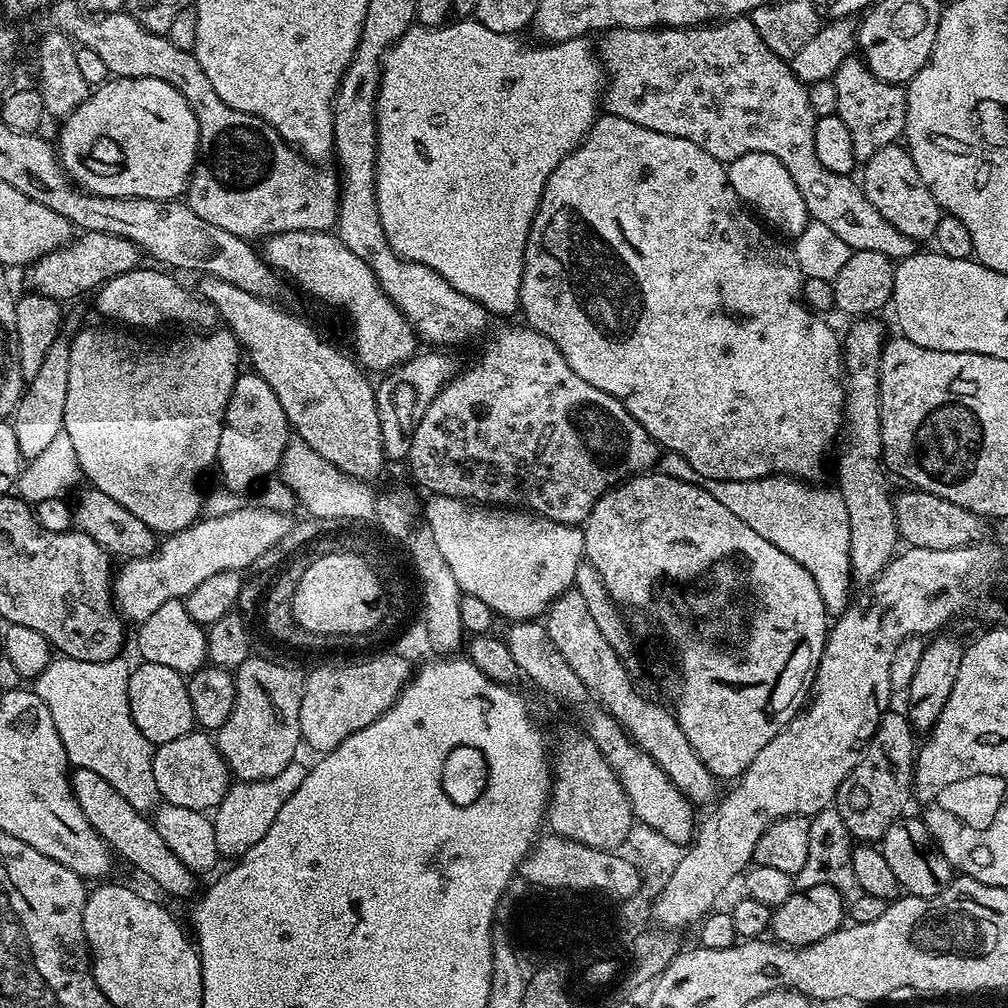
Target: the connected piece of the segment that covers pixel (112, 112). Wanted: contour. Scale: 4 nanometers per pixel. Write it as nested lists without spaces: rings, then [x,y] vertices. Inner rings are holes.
[[[117,76],[115,78],[109,78],[104,81],[103,84],[93,87],[90,95],[75,108],[70,115],[63,117],[62,123],[64,124],[60,128],[60,144],[58,140],[58,155],[60,157],[60,163],[64,165],[65,172],[72,177],[73,181],[83,191],[92,192],[95,196],[133,196],[134,198],[154,198],[155,200],[174,200],[183,197],[188,190],[188,179],[192,177],[192,170],[196,166],[196,157],[200,151],[200,131],[198,130],[198,118],[194,118],[194,110],[190,110],[190,102],[186,102],[186,98],[178,90],[174,90],[174,86],[170,86],[170,82],[162,82],[162,78],[130,78],[129,76]]]

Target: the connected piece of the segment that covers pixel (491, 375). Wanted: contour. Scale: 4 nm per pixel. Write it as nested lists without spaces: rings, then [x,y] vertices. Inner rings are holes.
[[[527,326],[494,333],[485,342],[480,361],[465,372],[457,371],[430,402],[409,444],[408,468],[433,496],[523,510],[575,526],[583,525],[596,503],[611,488],[634,476],[634,470],[642,474],[646,464],[640,464],[638,454],[662,452],[618,398],[578,378],[558,346]]]

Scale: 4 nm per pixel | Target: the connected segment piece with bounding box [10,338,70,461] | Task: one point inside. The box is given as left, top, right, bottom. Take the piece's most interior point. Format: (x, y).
(39, 417)

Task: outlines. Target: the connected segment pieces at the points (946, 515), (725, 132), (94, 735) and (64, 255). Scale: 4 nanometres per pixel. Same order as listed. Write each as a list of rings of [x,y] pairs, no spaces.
[[[919,490],[904,491],[908,492],[895,493],[892,505],[900,540],[907,547],[922,550],[954,550],[975,545],[983,538],[985,517],[974,514],[962,506],[954,506],[954,502],[946,502],[946,498],[938,498],[938,494]]]
[[[748,16],[728,18],[723,22],[712,22],[707,26],[690,28],[614,28],[605,31],[599,40],[601,44],[599,47],[602,49],[602,63],[606,73],[602,108],[607,115],[626,118],[638,126],[646,126],[650,130],[658,130],[662,134],[670,134],[674,138],[686,138],[686,142],[694,142],[694,146],[702,146],[702,150],[706,150],[706,154],[710,154],[715,160],[721,162],[737,160],[747,152],[774,154],[774,158],[778,158],[778,162],[782,162],[782,166],[786,166],[786,170],[790,170],[790,178],[794,178],[794,186],[798,186],[798,190],[802,190],[802,198],[806,202],[809,217],[815,223],[834,230],[834,234],[838,234],[838,238],[842,238],[842,242],[846,242],[846,246],[853,252],[878,250],[878,254],[886,254],[892,261],[899,262],[918,251],[917,241],[906,238],[906,234],[902,234],[900,230],[894,230],[894,226],[890,226],[890,222],[886,222],[886,218],[882,218],[882,214],[878,214],[874,202],[870,202],[866,198],[863,187],[857,181],[855,184],[852,176],[834,174],[834,170],[826,170],[826,166],[822,166],[818,154],[814,151],[814,126],[818,119],[818,112],[812,109],[812,100],[808,97],[809,89],[794,75],[791,63],[782,59],[778,54],[774,54],[774,50],[770,50],[770,46],[766,46],[766,42],[762,42],[762,34],[758,34],[758,30],[754,30],[754,22]]]
[[[58,656],[51,659],[51,662],[40,673],[39,676],[33,681],[32,690],[38,694],[40,698],[46,703],[47,709],[50,710],[51,718],[54,720],[55,729],[58,730],[58,736],[62,739],[63,748],[66,750],[68,756],[68,762],[71,767],[82,768],[86,770],[91,770],[94,774],[99,774],[113,786],[114,789],[118,790],[118,794],[126,798],[128,802],[136,810],[143,813],[144,815],[149,815],[155,813],[162,803],[160,798],[160,792],[157,790],[157,784],[153,782],[153,754],[155,752],[155,747],[148,739],[143,737],[142,732],[138,730],[138,726],[134,724],[133,718],[130,716],[130,706],[129,706],[129,674],[131,672],[131,665],[126,664],[123,657],[116,657],[112,660],[107,660],[102,663],[92,663],[92,662],[82,662],[81,659],[70,659],[65,656]]]
[[[84,232],[64,245],[63,248],[46,254],[27,269],[31,287],[51,300],[67,302],[83,292],[99,289],[105,280],[112,280],[118,274],[141,267],[142,251],[134,242],[101,232]]]

